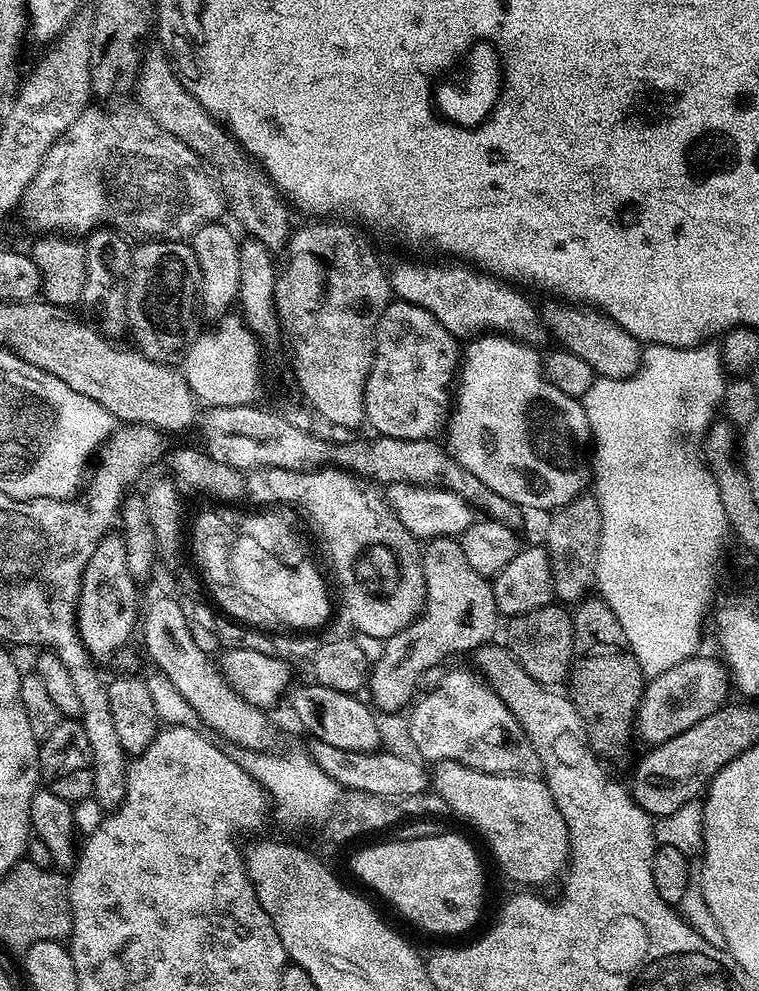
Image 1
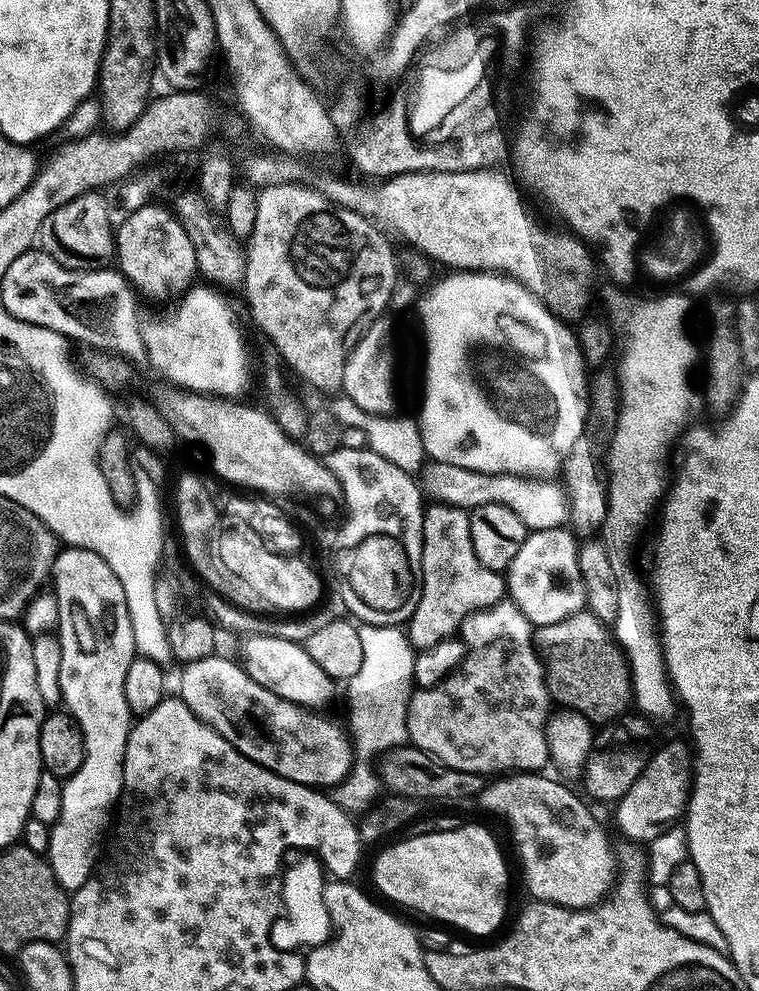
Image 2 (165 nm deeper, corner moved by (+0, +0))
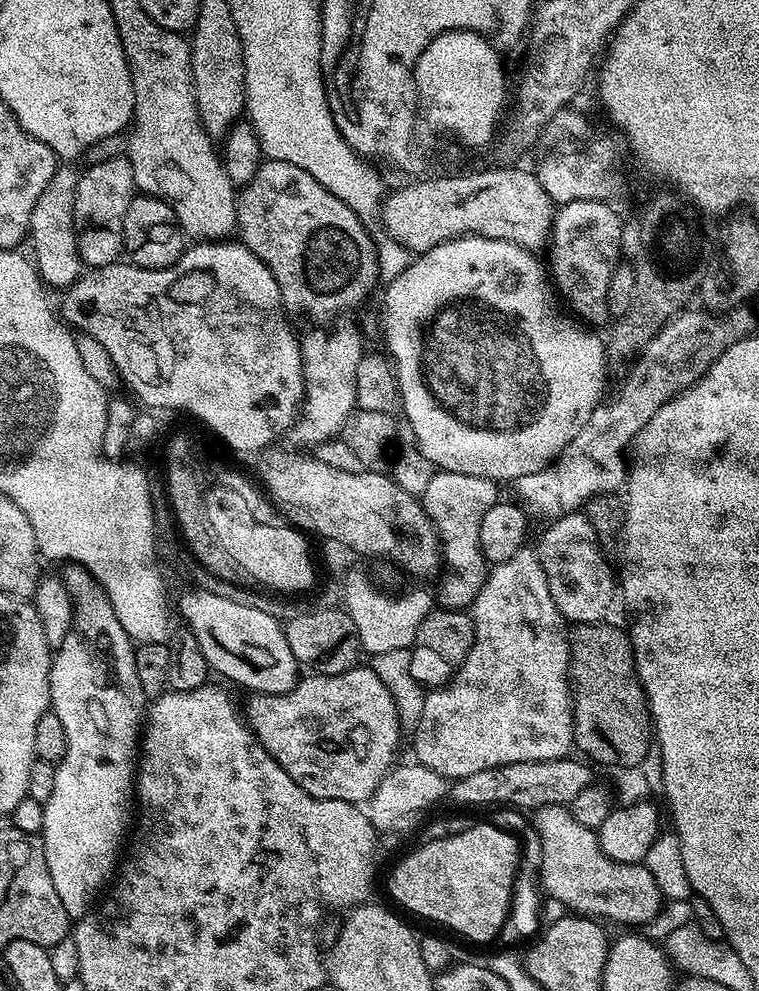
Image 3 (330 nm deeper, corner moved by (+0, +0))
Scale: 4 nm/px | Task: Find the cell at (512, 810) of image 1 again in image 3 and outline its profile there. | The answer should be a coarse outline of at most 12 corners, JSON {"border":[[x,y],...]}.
{"border":[[571,807],[535,809],[538,880],[565,909],[648,924],[665,903]]}

